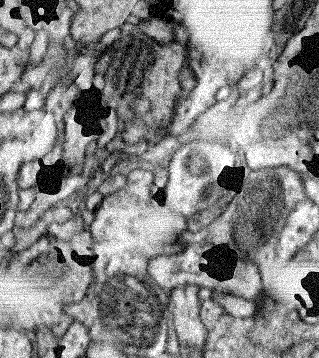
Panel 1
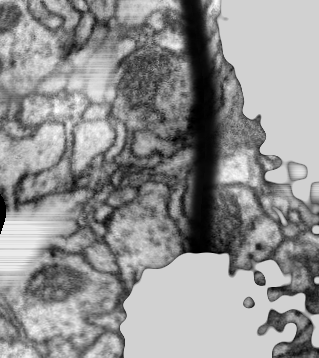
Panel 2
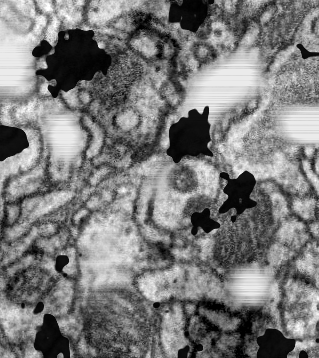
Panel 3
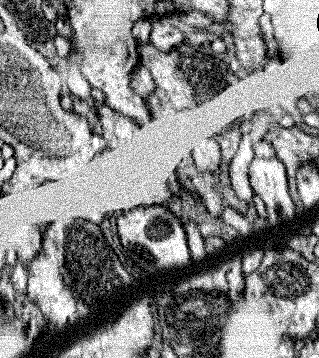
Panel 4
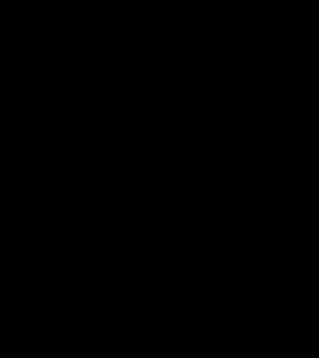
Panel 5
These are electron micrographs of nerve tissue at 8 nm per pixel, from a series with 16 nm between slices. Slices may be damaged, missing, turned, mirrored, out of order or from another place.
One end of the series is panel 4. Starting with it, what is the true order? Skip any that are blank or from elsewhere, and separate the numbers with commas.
4, 3, 1, 2

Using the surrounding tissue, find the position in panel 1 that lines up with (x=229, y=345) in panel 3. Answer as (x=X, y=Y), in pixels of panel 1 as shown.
(x=243, y=330)

